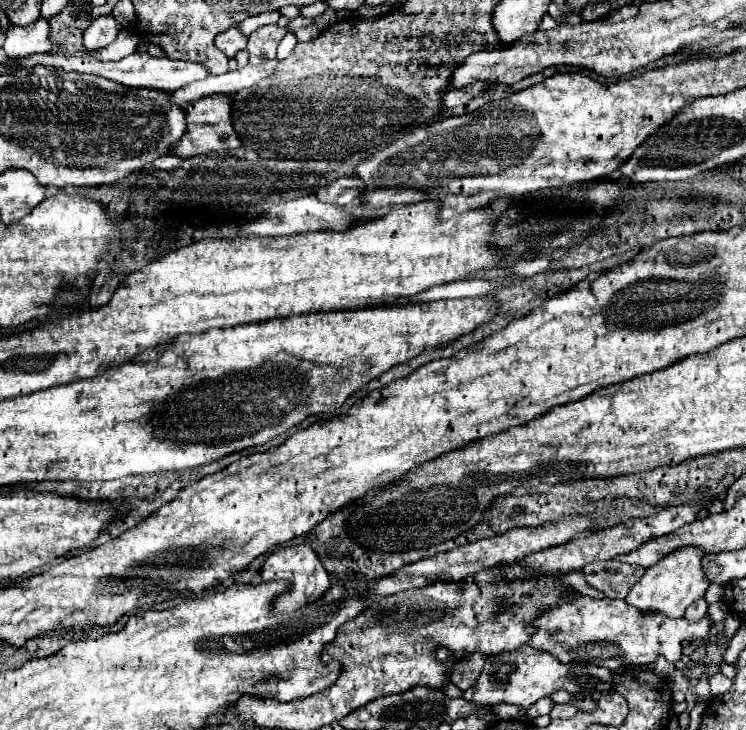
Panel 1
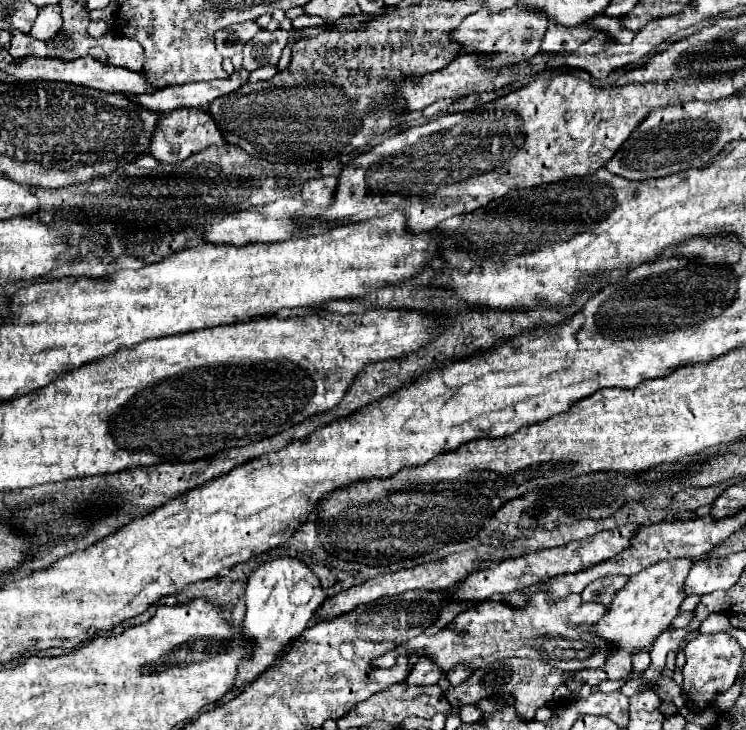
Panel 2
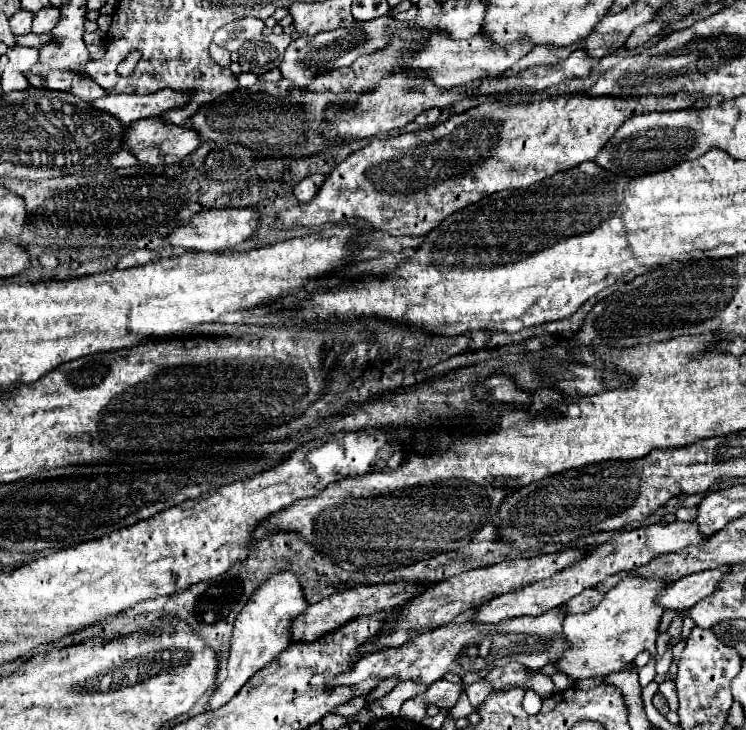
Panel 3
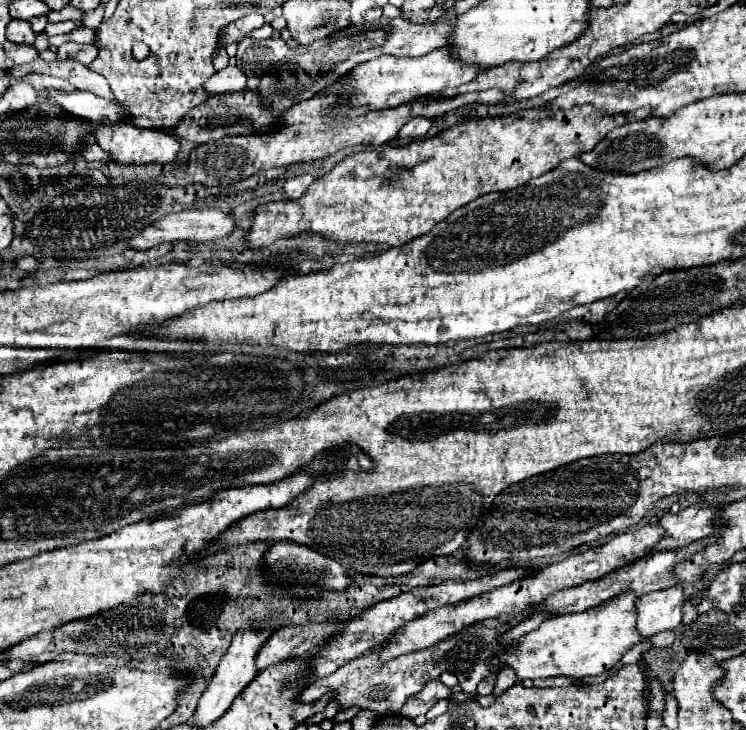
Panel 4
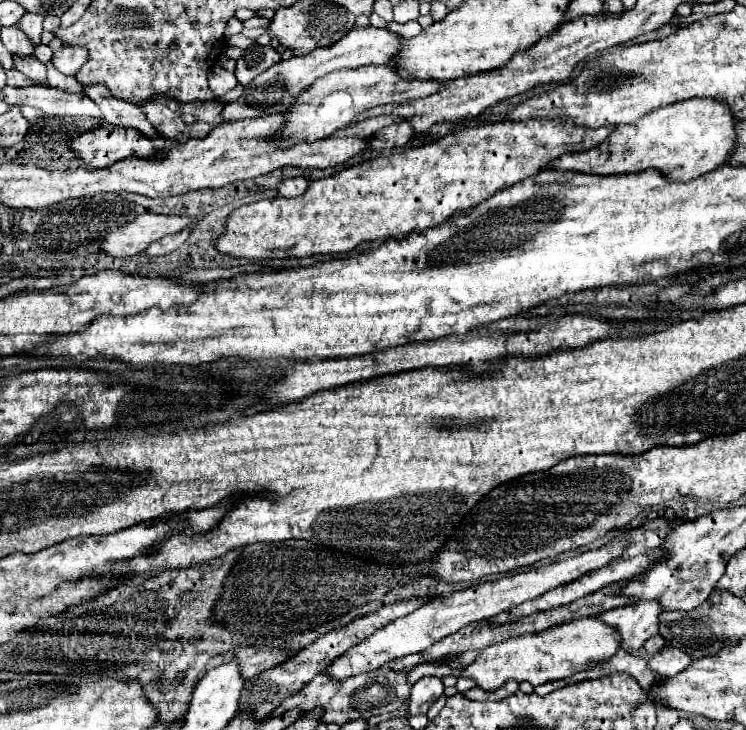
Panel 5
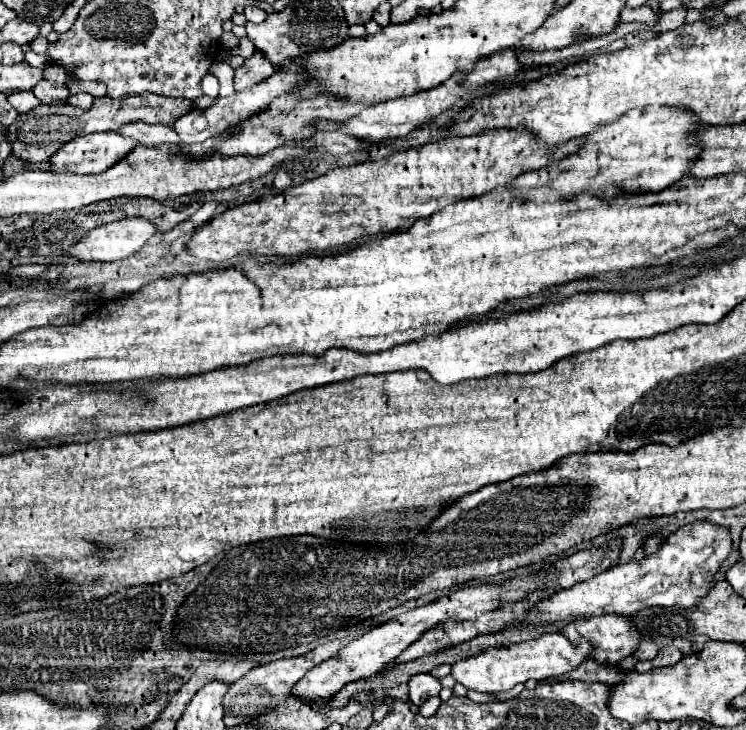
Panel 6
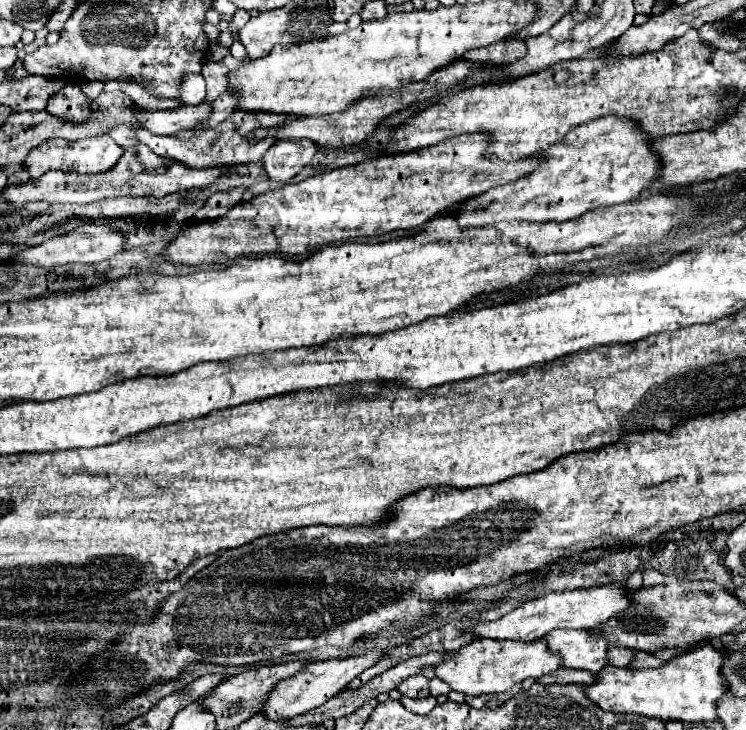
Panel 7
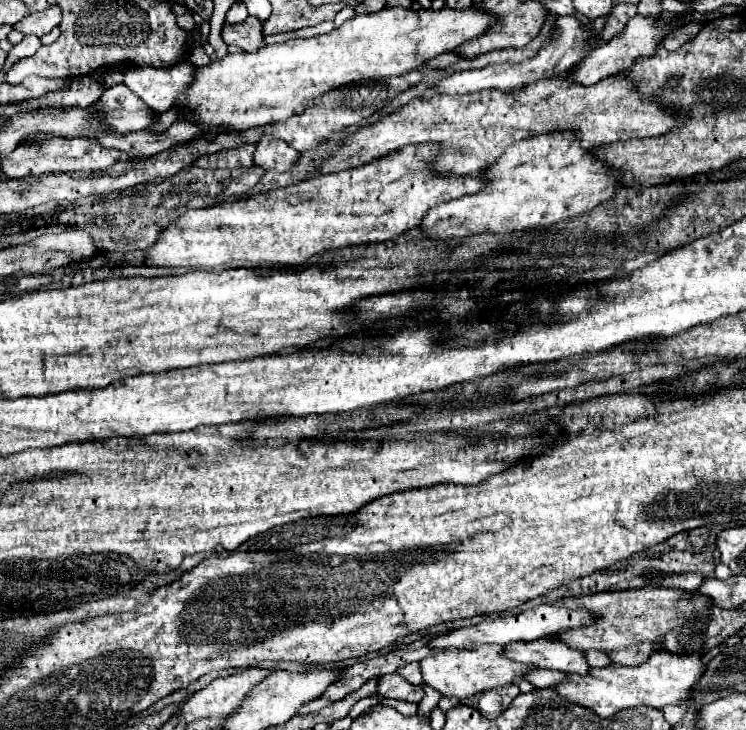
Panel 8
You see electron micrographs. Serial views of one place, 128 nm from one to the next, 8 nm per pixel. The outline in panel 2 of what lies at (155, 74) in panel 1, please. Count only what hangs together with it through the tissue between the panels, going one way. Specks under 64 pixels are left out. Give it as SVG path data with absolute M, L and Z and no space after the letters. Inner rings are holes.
M28 56L28 58L22 58L22 60L10 62L10 66L6 70L16 80L60 80L60 82L72 82L72 84L90 86L90 88L104 90L104 92L126 92L126 94L132 94L132 96L134 94L144 94L144 92L154 92L156 90L154 86L150 86L146 82L146 72L144 70L130 70L130 68L102 64L102 62L94 60L92 56L82 56L82 58L72 58L72 60Z

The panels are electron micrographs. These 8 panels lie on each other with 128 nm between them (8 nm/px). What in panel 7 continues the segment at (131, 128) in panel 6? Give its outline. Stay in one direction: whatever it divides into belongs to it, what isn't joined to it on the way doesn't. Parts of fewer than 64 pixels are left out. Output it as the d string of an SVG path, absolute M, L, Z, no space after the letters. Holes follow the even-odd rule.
M238 110L224 122L220 122L214 128L206 130L182 130L178 134L170 136L160 136L152 134L146 128L140 128L136 132L136 138L142 144L146 144L150 150L154 150L158 156L168 158L168 160L178 160L190 168L212 168L222 166L238 166L238 164L250 164L262 160L266 150L272 146L274 138L272 136L262 136L260 130L272 130L278 128L288 120L286 114L274 114L274 112L248 112L248 110ZM254 134L254 138L250 138Z

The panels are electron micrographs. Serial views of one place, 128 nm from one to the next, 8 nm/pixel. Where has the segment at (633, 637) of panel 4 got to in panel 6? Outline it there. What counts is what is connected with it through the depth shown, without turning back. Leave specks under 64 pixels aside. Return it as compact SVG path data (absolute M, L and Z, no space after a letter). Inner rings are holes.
M552 632L518 644L486 648L484 652L480 652L480 656L454 662L450 674L470 690L502 692L502 690L514 688L516 684L524 684L526 680L546 680L546 678L568 674L576 670L584 660L588 660L592 650L594 650L594 644L590 644L590 640L578 640L578 644L574 646L564 634Z

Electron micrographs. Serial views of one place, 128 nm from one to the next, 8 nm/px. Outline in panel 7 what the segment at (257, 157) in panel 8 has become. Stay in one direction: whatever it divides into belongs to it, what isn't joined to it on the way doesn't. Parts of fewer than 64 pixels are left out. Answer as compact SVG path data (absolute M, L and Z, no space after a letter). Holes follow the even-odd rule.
M282 138L272 144L272 148L264 154L262 162L266 166L270 180L278 184L288 184L304 166L312 162L316 152L318 144L308 138Z

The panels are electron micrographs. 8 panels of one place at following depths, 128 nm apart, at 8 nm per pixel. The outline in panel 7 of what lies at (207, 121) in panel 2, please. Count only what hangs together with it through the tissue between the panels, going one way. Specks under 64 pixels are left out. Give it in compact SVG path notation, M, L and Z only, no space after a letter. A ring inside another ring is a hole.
M96 136L96 138L82 138L82 140L48 140L34 148L26 158L26 168L32 178L40 178L42 174L50 170L60 170L64 174L100 174L108 172L118 158L124 154L124 150L108 136Z

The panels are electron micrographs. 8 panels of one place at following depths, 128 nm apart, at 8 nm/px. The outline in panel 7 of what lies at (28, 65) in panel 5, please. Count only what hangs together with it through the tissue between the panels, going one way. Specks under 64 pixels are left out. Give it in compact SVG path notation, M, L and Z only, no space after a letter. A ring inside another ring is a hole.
M67 82L65 87L48 100L46 110L68 122L80 124L90 116L90 100L84 96L77 82Z

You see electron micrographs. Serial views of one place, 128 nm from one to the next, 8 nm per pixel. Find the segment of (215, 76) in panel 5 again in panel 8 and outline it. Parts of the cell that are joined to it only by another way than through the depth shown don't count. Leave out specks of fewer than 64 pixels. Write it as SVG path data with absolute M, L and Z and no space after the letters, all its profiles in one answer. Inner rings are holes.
M182 62L168 70L150 66L124 68L124 84L158 114L170 110L176 104L178 96L182 96L194 80L196 68L188 62Z

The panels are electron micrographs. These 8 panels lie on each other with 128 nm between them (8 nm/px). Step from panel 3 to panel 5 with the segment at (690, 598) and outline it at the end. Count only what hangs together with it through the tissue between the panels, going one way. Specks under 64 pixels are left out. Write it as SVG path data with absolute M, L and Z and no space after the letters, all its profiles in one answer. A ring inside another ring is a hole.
M640 600L630 606L620 606L602 612L598 618L614 626L622 636L624 650L642 648L644 642L660 632L660 614L664 606L658 600Z

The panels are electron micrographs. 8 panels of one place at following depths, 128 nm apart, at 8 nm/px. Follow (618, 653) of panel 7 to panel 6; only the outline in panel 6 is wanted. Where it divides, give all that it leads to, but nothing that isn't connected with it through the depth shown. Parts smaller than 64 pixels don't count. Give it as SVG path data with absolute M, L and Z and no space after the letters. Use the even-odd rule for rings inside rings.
M644 638L642 644L638 646L638 650L634 652L634 656L640 660L652 660L656 656L656 652L658 652L658 644L654 644L654 640Z

